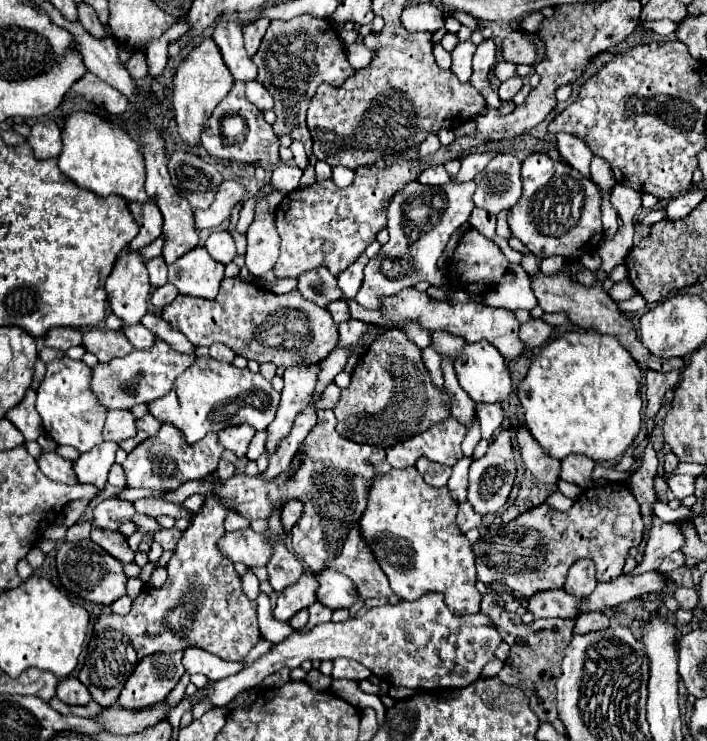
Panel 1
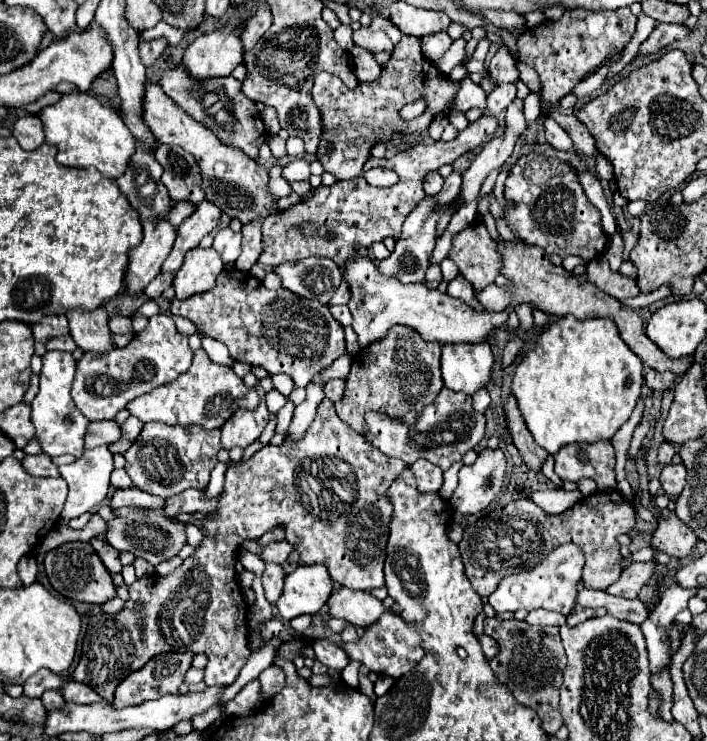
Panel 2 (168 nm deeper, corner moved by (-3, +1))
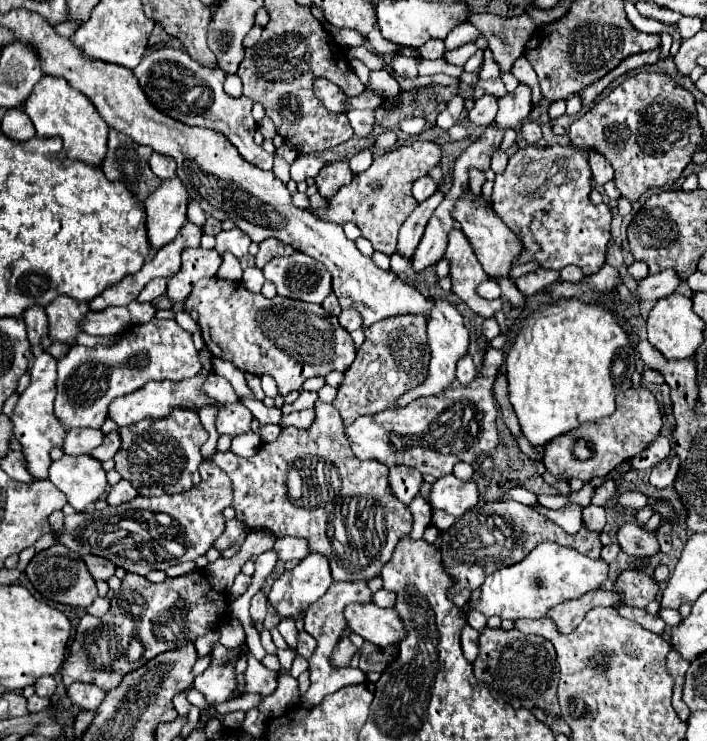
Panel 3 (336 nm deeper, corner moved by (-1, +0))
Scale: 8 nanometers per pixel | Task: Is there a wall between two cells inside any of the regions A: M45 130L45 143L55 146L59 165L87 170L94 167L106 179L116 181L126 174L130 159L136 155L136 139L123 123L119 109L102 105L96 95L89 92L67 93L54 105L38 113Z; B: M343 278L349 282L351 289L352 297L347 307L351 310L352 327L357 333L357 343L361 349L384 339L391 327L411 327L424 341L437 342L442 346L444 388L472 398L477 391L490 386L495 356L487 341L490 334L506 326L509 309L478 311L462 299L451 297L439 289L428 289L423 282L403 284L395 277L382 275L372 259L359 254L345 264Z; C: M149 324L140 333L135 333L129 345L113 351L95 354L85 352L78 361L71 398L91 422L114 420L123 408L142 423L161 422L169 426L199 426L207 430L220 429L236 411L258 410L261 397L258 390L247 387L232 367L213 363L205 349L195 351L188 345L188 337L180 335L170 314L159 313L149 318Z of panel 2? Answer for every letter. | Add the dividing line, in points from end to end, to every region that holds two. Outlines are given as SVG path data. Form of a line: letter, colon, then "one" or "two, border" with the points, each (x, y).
A: one
B: two, border (486, 342), (455, 342), (442, 346)
C: two, border (194, 353), (186, 371), (170, 382), (134, 398), (126, 407)

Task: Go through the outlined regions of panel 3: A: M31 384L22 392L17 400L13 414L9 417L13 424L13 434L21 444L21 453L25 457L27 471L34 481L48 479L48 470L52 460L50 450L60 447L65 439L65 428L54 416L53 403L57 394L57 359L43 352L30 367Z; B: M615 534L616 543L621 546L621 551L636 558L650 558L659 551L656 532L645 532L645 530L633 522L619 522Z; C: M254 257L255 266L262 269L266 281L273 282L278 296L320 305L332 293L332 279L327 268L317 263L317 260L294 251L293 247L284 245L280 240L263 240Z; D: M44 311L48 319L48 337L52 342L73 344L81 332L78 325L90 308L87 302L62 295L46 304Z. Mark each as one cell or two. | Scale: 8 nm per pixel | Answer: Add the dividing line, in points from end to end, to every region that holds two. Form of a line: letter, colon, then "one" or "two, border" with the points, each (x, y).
A: one
B: one
C: two, border (293, 250), (288, 255), (272, 257), (261, 268)
D: one

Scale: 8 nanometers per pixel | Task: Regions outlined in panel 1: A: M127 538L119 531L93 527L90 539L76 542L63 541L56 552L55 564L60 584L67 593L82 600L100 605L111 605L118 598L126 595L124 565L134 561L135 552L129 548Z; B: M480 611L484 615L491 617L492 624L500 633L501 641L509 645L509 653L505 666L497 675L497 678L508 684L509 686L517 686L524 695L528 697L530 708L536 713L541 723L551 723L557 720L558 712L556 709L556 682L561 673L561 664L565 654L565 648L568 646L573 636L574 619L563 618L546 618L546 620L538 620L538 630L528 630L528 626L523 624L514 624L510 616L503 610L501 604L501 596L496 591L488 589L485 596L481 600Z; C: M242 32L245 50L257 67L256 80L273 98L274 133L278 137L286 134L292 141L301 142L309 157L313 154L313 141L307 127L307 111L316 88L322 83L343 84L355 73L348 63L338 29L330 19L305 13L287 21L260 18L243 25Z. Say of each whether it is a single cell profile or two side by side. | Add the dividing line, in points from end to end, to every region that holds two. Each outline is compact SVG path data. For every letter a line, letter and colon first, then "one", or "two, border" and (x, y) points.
A: two, border (90, 539), (107, 552), (123, 565)
B: one
C: two, border (271, 21), (267, 25), (257, 49), (250, 56)

